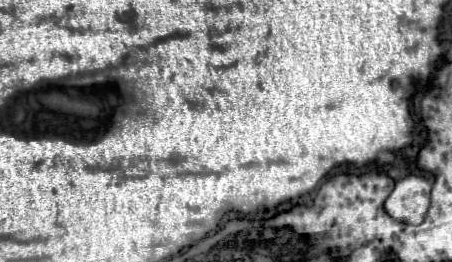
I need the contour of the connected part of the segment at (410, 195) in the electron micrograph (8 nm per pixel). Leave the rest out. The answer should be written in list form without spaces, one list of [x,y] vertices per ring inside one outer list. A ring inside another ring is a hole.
[[[408,175],[396,183],[392,195],[386,199],[386,211],[390,217],[418,225],[424,221],[430,207],[432,183],[420,175]]]

